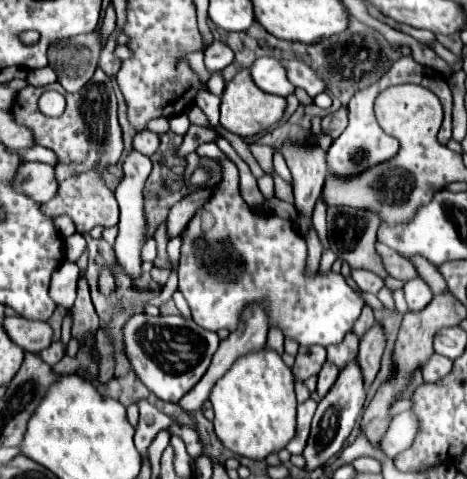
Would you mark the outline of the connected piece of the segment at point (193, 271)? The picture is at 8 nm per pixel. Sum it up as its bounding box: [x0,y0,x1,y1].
[178,142,364,346]

